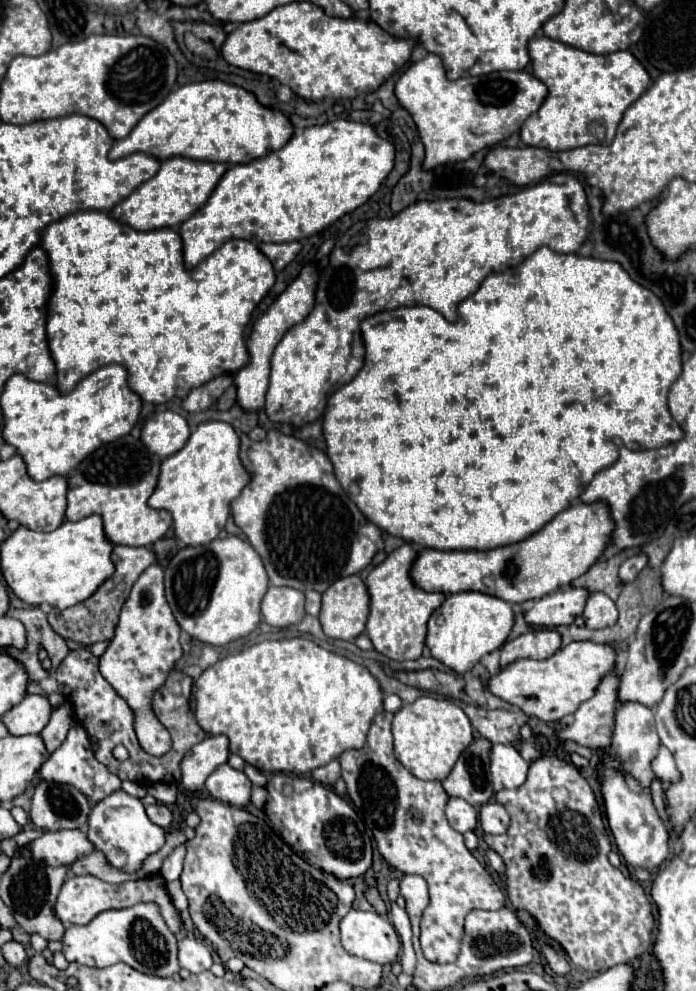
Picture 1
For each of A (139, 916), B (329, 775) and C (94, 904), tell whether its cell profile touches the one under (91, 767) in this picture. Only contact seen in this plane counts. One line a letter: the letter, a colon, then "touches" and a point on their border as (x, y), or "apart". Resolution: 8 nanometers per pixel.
A: apart
B: apart
C: apart

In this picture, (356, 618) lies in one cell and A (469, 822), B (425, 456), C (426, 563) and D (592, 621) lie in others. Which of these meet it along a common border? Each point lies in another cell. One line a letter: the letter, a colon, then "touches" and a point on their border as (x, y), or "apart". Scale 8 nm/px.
A: apart
B: apart
C: apart
D: apart

